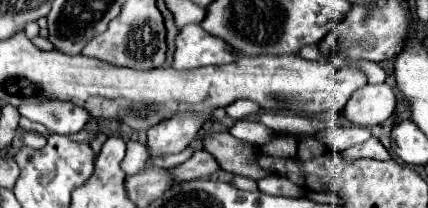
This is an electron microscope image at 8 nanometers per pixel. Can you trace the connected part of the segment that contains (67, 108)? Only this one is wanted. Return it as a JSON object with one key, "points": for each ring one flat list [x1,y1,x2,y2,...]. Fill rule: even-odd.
{"points":[[46,99,40,103,20,105,18,111,20,111,20,115,28,117,30,121,44,125,52,135,78,133,90,121,90,115,84,113,84,109,80,109,68,101]]}

